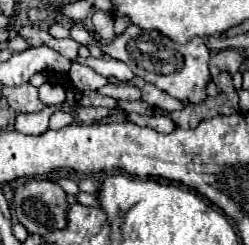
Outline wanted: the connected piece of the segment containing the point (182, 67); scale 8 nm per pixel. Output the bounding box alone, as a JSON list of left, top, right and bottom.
[100,24,210,104]

